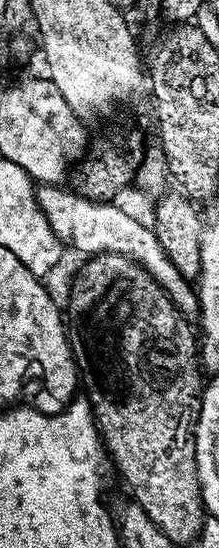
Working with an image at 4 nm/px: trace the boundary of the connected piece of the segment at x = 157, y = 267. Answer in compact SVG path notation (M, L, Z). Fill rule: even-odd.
M41 185L36 192L36 201L40 203L50 228L60 237L60 241L81 250L84 256L93 254L121 254L133 258L136 263L146 268L150 276L172 298L172 302L185 316L192 316L198 310L198 294L193 283L179 274L178 268L171 263L162 244L158 242L151 225L143 226L132 214L127 214L120 206L112 206L108 200L93 200L78 192L71 194L59 185Z

